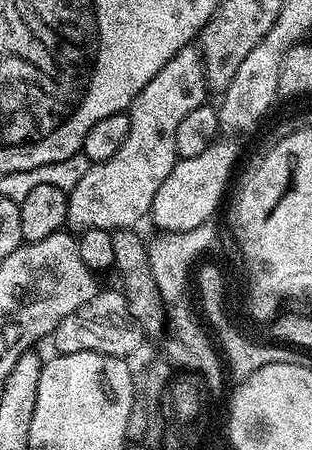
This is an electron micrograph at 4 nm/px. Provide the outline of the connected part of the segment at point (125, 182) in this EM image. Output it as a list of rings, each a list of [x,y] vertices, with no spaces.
[[[195,45],[181,49],[137,93],[129,108],[129,137],[125,137],[121,149],[105,161],[92,163],[85,177],[68,194],[67,227],[75,233],[89,229],[112,232],[123,227],[138,228],[139,222],[150,216],[153,197],[157,197],[157,189],[161,189],[177,162],[177,129],[181,121],[208,99],[203,54]]]

